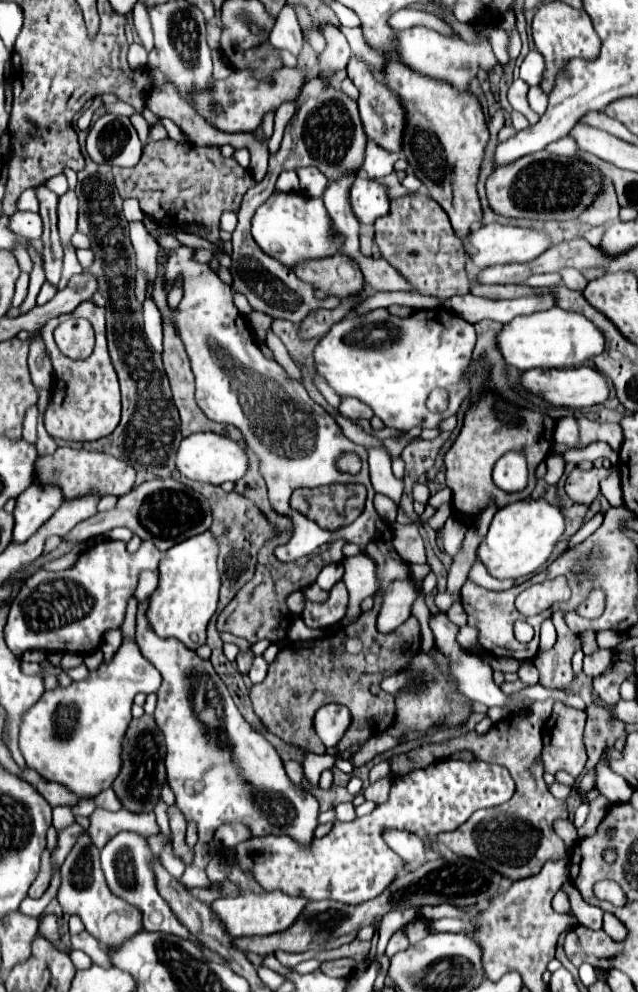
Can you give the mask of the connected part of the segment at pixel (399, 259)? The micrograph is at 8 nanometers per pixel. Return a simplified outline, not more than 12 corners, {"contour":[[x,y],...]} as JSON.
{"contour":[[425,193],[391,203],[375,243],[421,293],[469,293],[463,239]]}

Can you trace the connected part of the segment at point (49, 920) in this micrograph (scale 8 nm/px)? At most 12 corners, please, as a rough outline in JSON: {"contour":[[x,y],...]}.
{"contour":[[57,915],[39,917],[39,935],[61,953],[71,953],[59,935]]}

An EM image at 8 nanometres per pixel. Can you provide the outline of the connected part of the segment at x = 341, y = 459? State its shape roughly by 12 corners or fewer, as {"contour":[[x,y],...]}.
{"contour":[[353,453],[337,457],[337,469],[359,473],[361,459]]}

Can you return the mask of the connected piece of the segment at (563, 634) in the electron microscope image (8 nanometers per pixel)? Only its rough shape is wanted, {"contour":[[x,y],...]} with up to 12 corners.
{"contour":[[555,613],[557,643],[536,655],[543,687],[565,689],[573,679],[578,635]]}

